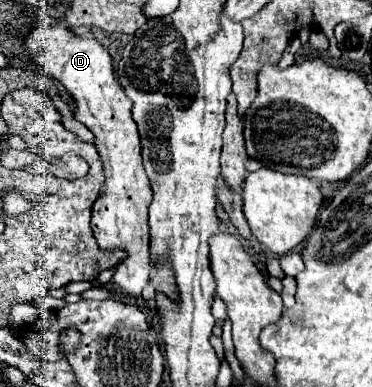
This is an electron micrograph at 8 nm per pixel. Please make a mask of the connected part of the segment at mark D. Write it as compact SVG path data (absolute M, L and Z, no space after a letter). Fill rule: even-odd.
M38 22L24 38L24 50L68 90L76 104L74 118L94 134L94 146L100 154L106 180L92 208L92 230L100 248L122 248L128 252L128 258L116 266L114 282L130 296L140 296L150 278L148 206L152 202L152 190L142 168L136 122L130 116L132 100L126 98L124 88L114 78L108 50L94 38L74 34L64 22Z

